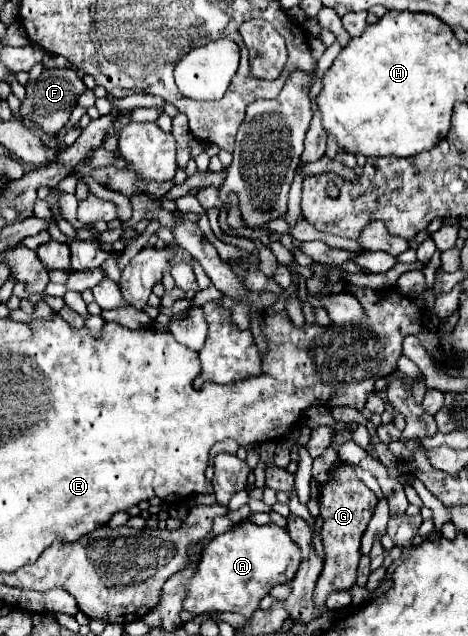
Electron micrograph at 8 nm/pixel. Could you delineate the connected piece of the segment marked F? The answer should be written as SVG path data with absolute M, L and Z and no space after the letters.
M53 68L53 70L43 70L41 76L27 84L27 98L21 104L21 114L31 116L33 122L37 122L39 128L43 128L49 134L57 134L63 124L69 120L71 110L77 106L77 98L81 92L85 92L85 84L77 78L75 70L71 68Z

